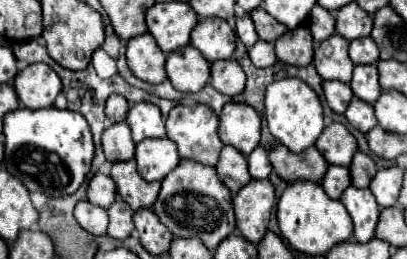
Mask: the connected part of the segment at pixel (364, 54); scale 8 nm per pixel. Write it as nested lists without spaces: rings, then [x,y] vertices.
[[[371,37],[355,39],[349,43],[349,57],[355,65],[365,65],[363,61],[377,63],[379,61],[379,49]]]

